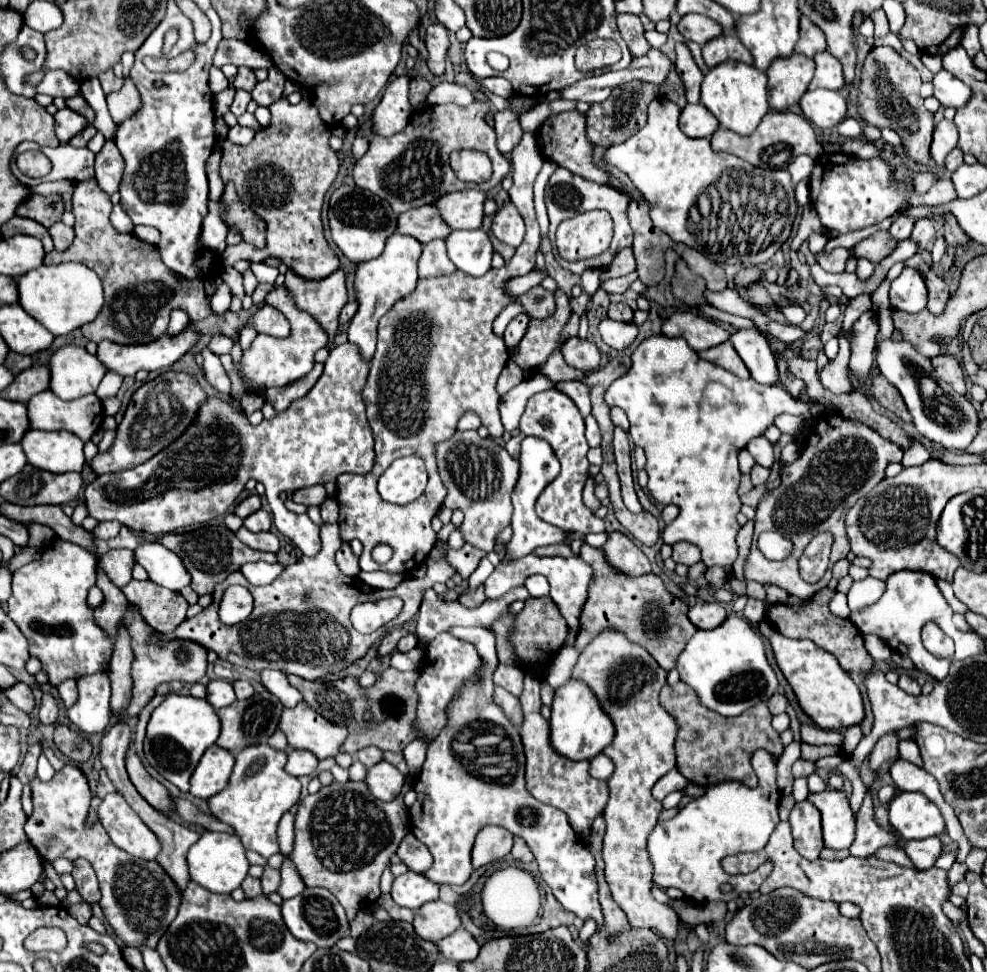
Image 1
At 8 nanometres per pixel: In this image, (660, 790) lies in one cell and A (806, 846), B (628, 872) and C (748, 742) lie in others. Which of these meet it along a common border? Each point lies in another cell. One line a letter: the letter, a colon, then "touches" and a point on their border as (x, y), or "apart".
A: apart
B: touches (656, 782)
C: touches (682, 774)

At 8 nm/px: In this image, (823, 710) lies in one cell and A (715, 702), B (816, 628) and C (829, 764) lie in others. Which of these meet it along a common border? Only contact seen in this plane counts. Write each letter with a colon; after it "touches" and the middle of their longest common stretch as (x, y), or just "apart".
A: touches (760, 632)
B: touches (812, 642)
C: apart

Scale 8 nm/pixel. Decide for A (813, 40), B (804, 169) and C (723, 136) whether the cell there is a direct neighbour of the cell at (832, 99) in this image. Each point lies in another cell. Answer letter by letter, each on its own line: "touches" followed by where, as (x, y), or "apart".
A: apart
B: apart
C: touches (807, 119)

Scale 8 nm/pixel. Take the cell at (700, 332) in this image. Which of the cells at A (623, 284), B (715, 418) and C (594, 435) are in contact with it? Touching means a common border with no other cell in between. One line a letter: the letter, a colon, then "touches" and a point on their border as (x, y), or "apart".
A: apart
B: touches (683, 339)
C: apart

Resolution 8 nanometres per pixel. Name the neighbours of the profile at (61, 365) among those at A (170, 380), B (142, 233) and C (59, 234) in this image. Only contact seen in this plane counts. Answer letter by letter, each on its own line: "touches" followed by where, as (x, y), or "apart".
A: apart
B: apart
C: apart

